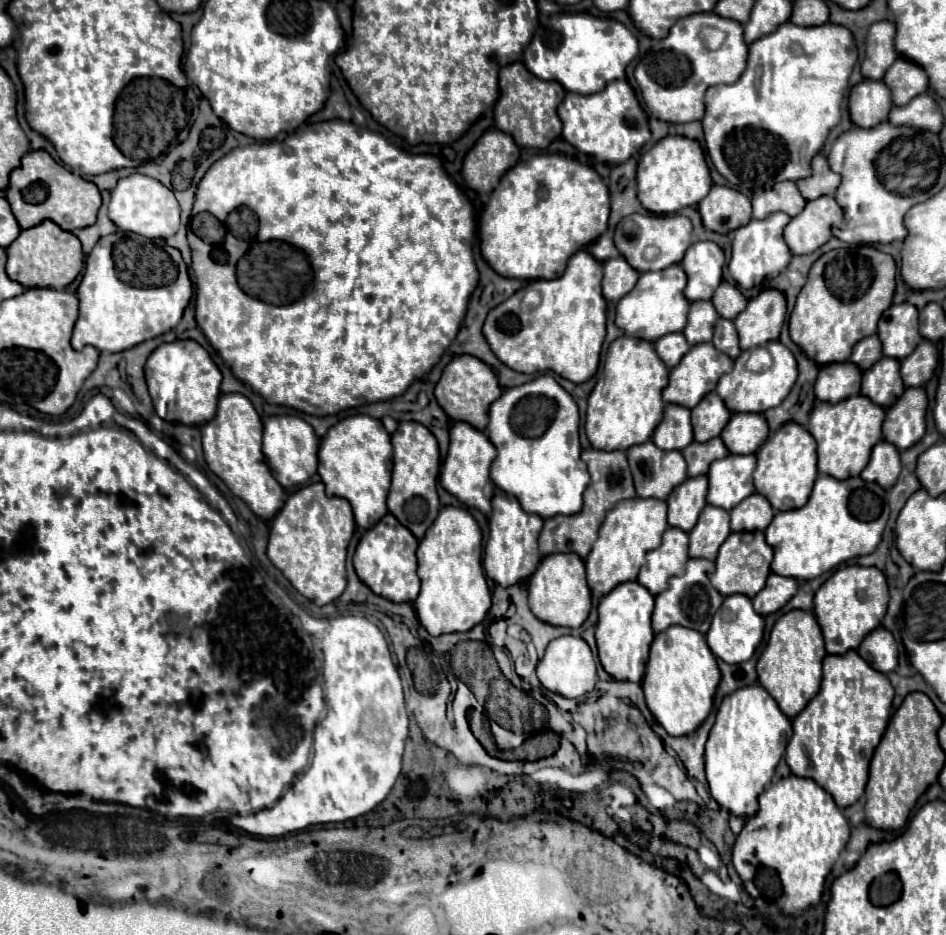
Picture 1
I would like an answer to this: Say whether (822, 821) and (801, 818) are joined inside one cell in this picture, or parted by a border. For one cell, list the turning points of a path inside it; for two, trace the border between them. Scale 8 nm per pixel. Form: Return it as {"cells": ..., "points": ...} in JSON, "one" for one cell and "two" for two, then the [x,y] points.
{"cells":"one","points":[[811,820]]}

